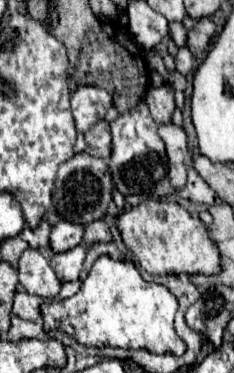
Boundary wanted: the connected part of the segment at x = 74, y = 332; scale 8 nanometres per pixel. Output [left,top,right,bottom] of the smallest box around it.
[40,256,186,356]

